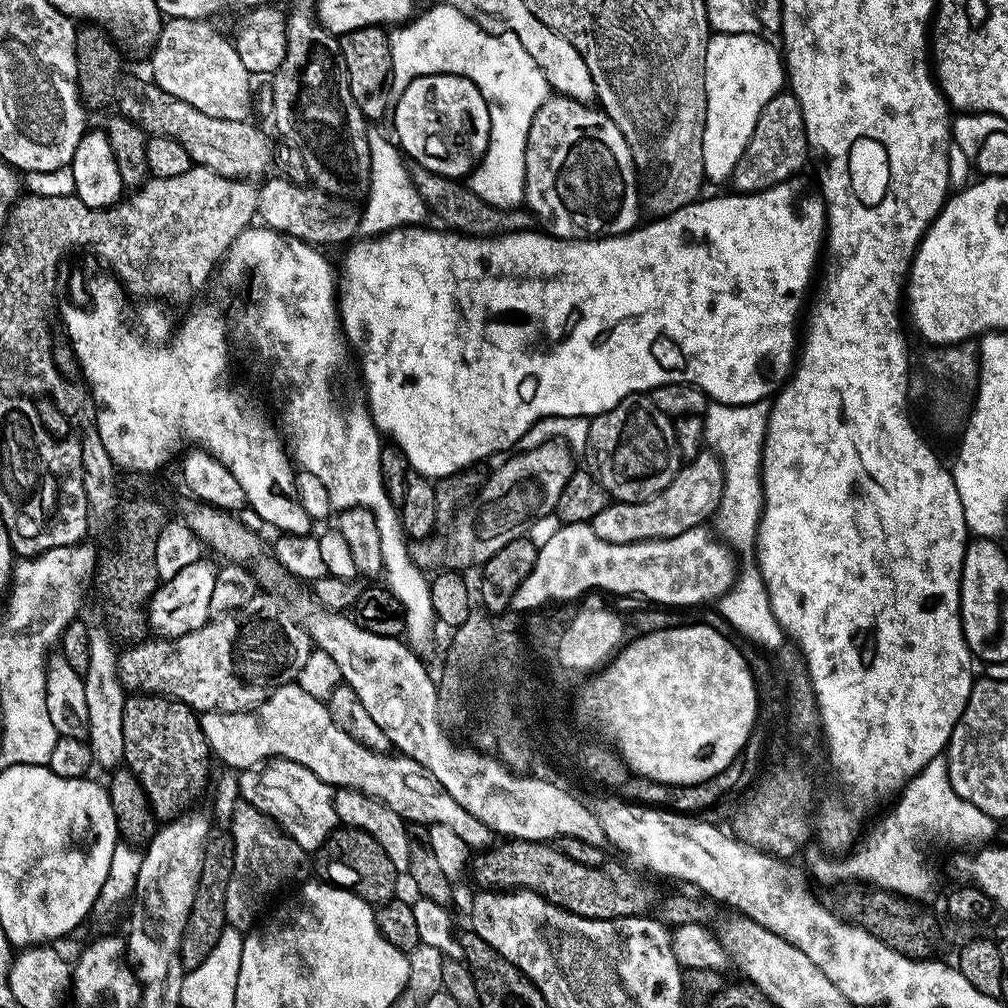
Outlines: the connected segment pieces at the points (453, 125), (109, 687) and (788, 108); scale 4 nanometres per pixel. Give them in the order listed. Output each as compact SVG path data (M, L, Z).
M430 74L419 76L410 82L410 86L399 89L394 107L390 112L390 121L396 127L394 140L402 149L403 155L409 161L422 165L439 176L464 178L479 164L488 149L488 135L490 134L490 114L488 103L482 98L478 86L470 82L465 76L451 76L450 74Z
M103 623L92 624L90 634L90 666L82 673L86 686L86 714L88 731L86 743L92 750L92 759L107 770L115 770L124 764L124 743L122 742L122 710L126 699L126 689L120 682L116 669L118 655L114 637Z
M782 90L774 98L770 98L770 102L766 102L766 106L762 106L762 114L758 114L758 122L754 126L754 134L750 134L750 142L746 146L746 150L742 154L742 158L738 162L738 166L732 171L730 177L730 184L733 184L735 191L740 194L747 194L749 192L761 192L770 186L778 186L783 180L791 180L793 176L803 173L805 170L804 163L810 160L810 149L808 146L808 139L806 138L806 126L802 122L802 106L798 106L798 98L790 90Z

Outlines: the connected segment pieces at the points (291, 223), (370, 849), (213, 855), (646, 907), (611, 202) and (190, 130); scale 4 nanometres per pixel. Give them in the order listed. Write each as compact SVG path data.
M285 178L277 179L265 179L264 186L262 184L258 190L260 197L256 211L259 223L263 227L272 228L284 236L304 240L313 246L344 243L347 245L357 235L360 217L357 209L352 209L355 207L351 203L341 202L339 199L329 196L327 192L321 192L315 186L296 185Z
M337 827L324 843L322 855L324 855L325 872L323 875L337 888L347 888L348 891L355 892L369 902L383 902L397 895L398 869L394 866L394 862L390 862L386 850L382 850L379 842L361 828Z
M213 827L205 843L204 857L197 893L194 894L194 906L182 934L180 956L185 969L194 969L206 961L206 956L218 943L218 938L228 924L226 918L226 886L230 886L230 874L234 874L234 838L227 827Z
M511 838L505 839L504 844L499 842L493 843L491 846L477 851L474 856L474 864L476 860L476 880L488 890L523 890L526 892L536 892L539 896L544 896L550 903L557 904L559 908L565 908L567 912L573 912L578 914L582 918L590 918L591 920L617 920L618 918L626 918L627 916L648 916L656 907L658 901L658 893L656 894L656 888L647 880L644 876L639 876L632 868L627 868L624 864L600 864L595 868L592 864L583 864L580 860L575 860L572 856L567 856L564 852L559 852L556 846L543 840L514 840Z
M559 94L549 95L547 102L536 112L536 118L528 131L526 166L528 169L524 175L524 204L528 211L532 213L533 217L535 217L539 223L541 220L541 222L545 224L543 227L547 229L551 235L559 239L587 240L601 236L621 236L624 232L631 232L633 228L641 223L642 188L638 183L638 173L636 171L636 163L632 157L632 151L626 142L626 138L622 134L622 130L618 130L618 126L608 117L608 113L599 107L580 104L577 100L572 100L568 96L561 96Z
M121 79L114 97L119 115L134 122L145 134L155 138L174 138L179 151L189 156L193 165L214 170L219 176L231 180L248 180L263 177L264 171L274 164L274 144L260 128L248 120L210 118L202 110L194 110L186 102L166 94L154 83L144 80Z

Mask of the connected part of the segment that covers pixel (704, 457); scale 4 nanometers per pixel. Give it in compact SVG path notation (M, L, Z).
M705 450L699 452L693 460L687 461L674 478L674 482L670 482L670 486L666 486L666 490L662 490L654 498L633 504L609 502L606 510L602 510L602 514L598 514L590 523L594 534L598 534L598 538L606 538L606 542L614 542L615 544L633 544L643 540L669 540L686 530L701 527L707 516L708 519L715 517L723 494L724 468L720 465L720 457L711 450Z

